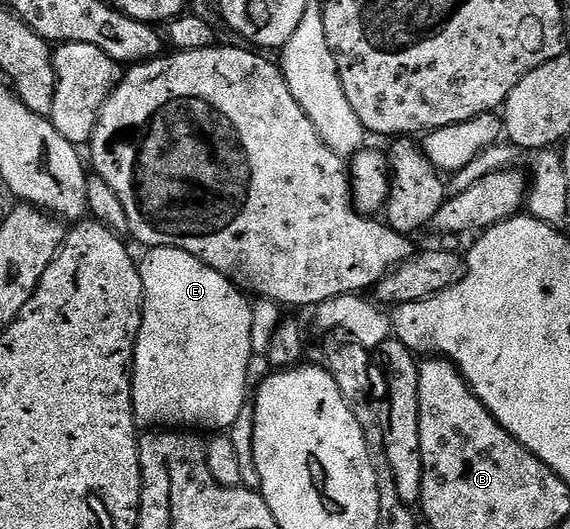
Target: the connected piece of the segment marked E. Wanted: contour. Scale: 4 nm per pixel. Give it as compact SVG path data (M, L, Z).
M169 248L168 256L170 270L142 270L146 300L142 304L142 327L132 367L134 421L139 427L146 426L142 428L229 431L248 402L246 373L250 370L250 357L255 353L252 348L254 307L251 299L234 283L220 276L220 272L208 268L208 264L196 256L180 248Z

